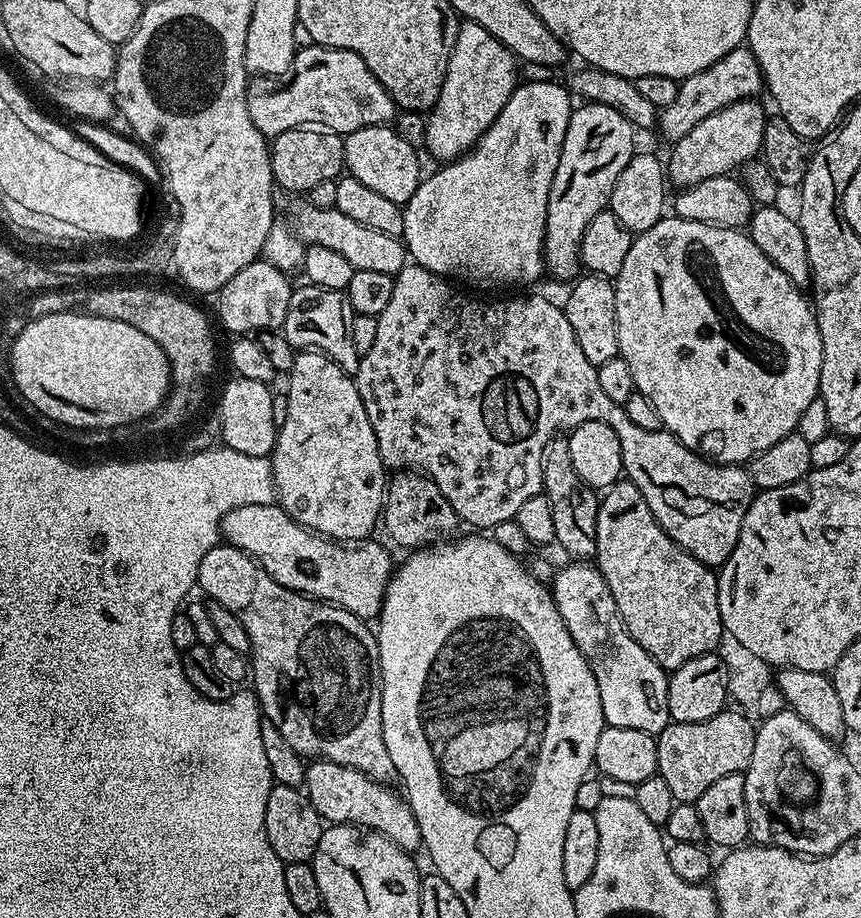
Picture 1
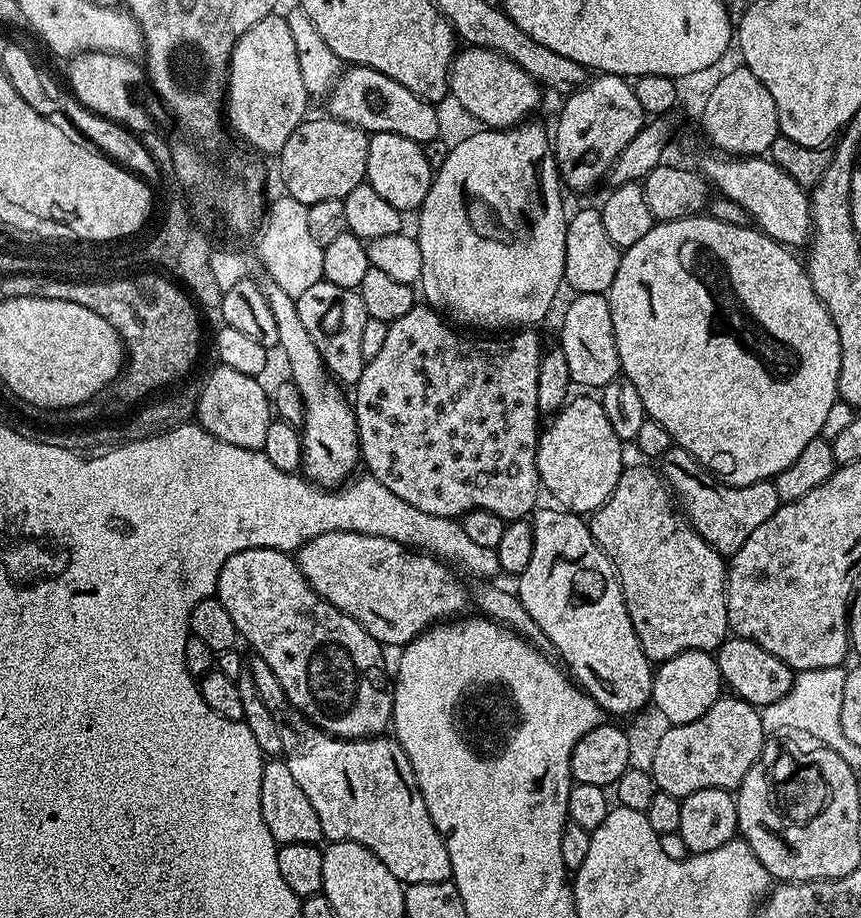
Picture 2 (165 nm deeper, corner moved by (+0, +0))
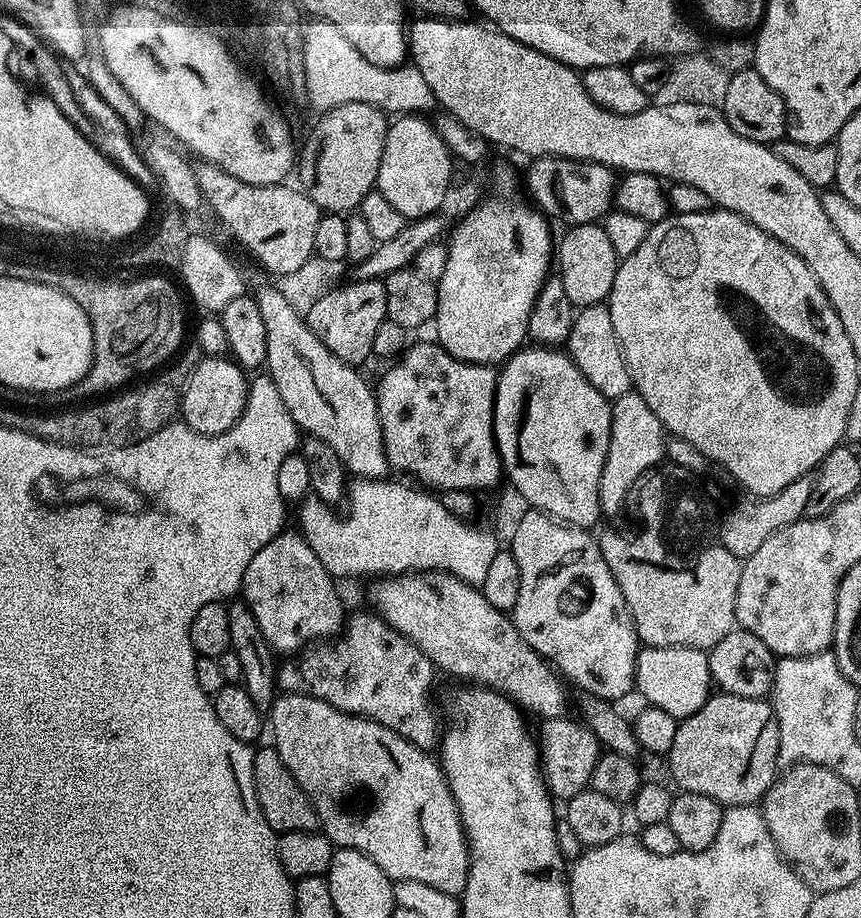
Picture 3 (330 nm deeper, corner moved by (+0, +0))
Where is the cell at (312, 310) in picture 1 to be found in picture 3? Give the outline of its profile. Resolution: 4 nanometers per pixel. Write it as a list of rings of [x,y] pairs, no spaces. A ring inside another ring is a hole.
[[[383,279],[378,280],[356,280],[345,288],[337,287],[335,290],[327,290],[322,293],[314,306],[306,313],[306,319],[310,330],[342,362],[353,366],[360,366],[364,359],[372,356],[374,346],[374,334],[378,326],[388,319],[386,310],[386,290]]]

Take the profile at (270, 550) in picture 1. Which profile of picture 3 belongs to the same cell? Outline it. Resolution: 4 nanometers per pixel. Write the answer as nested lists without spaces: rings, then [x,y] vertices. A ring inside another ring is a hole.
[[[406,572],[403,576],[373,579],[371,584],[368,596],[372,599],[371,607],[376,615],[394,626],[398,634],[410,638],[410,642],[414,642],[414,646],[418,646],[418,650],[422,650],[422,654],[426,654],[426,658],[430,658],[432,665],[441,673],[449,672],[460,682],[492,688],[514,701],[525,713],[533,712],[539,718],[565,715],[568,692],[557,669],[524,641],[509,613],[486,602],[483,591],[477,585],[468,584],[449,572]]]

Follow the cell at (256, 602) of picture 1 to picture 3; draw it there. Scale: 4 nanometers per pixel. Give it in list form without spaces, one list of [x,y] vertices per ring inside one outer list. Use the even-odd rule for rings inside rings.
[[[281,530],[254,558],[250,558],[250,566],[246,566],[246,574],[240,583],[243,603],[250,606],[254,619],[258,621],[258,630],[266,634],[266,642],[277,654],[296,654],[301,650],[329,638],[339,637],[345,623],[346,611],[340,601],[340,592],[336,589],[337,581],[322,566],[318,554],[306,542],[306,538],[296,530]]]

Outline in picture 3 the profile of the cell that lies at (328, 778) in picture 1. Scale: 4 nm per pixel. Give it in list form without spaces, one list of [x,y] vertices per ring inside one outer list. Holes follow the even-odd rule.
[[[284,692],[273,700],[270,709],[270,736],[271,732],[273,738],[276,739],[273,740],[274,746],[278,750],[282,762],[286,762],[286,766],[290,770],[290,774],[294,774],[298,786],[302,786],[302,790],[310,798],[316,816],[320,819],[324,835],[332,841],[336,848],[353,848],[366,854],[393,882],[397,880],[426,882],[429,886],[434,886],[446,894],[460,896],[463,893],[468,881],[468,839],[464,837],[464,823],[460,821],[454,794],[446,782],[444,771],[440,769],[435,755],[414,746],[409,740],[394,734],[394,730],[390,730],[378,722],[368,720],[364,716],[351,716],[349,712],[338,710],[317,696],[305,696],[302,692]]]

